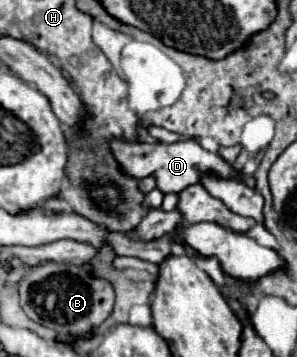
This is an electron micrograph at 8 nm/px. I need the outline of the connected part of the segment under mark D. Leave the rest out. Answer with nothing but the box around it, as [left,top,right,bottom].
[113,141,255,193]

